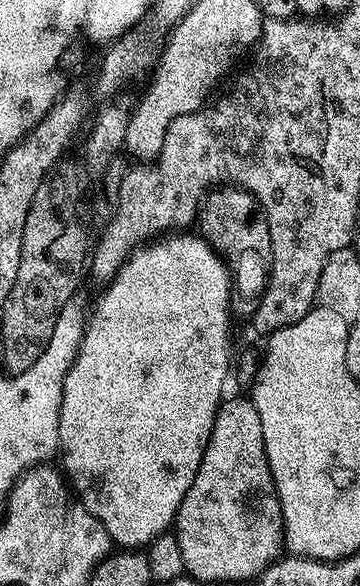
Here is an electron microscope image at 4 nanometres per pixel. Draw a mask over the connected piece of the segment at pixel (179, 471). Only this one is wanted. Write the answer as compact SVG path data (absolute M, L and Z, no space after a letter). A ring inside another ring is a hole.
M163 235L158 239L152 239L139 246L134 253L127 256L127 260L123 262L123 266L110 281L106 282L103 294L99 298L94 298L93 304L89 309L89 316L86 318L85 324L82 326L83 333L79 337L79 349L75 352L75 362L69 367L69 371L65 375L65 383L63 384L63 394L61 395L61 415L59 416L59 453L63 457L62 472L65 474L66 480L69 482L70 488L73 490L74 496L81 500L82 508L87 509L92 515L100 521L105 527L105 531L109 531L112 542L119 547L146 547L160 537L162 533L168 532L172 528L176 515L179 513L181 503L185 499L185 495L189 491L189 487L193 483L193 479L197 475L197 471L203 462L205 455L205 447L211 438L211 432L215 426L215 416L219 410L221 402L224 400L225 392L223 388L227 385L227 372L232 372L233 357L231 361L231 313L233 314L233 286L231 284L231 272L227 270L227 264L222 257L198 235L192 237L183 237L187 235Z

